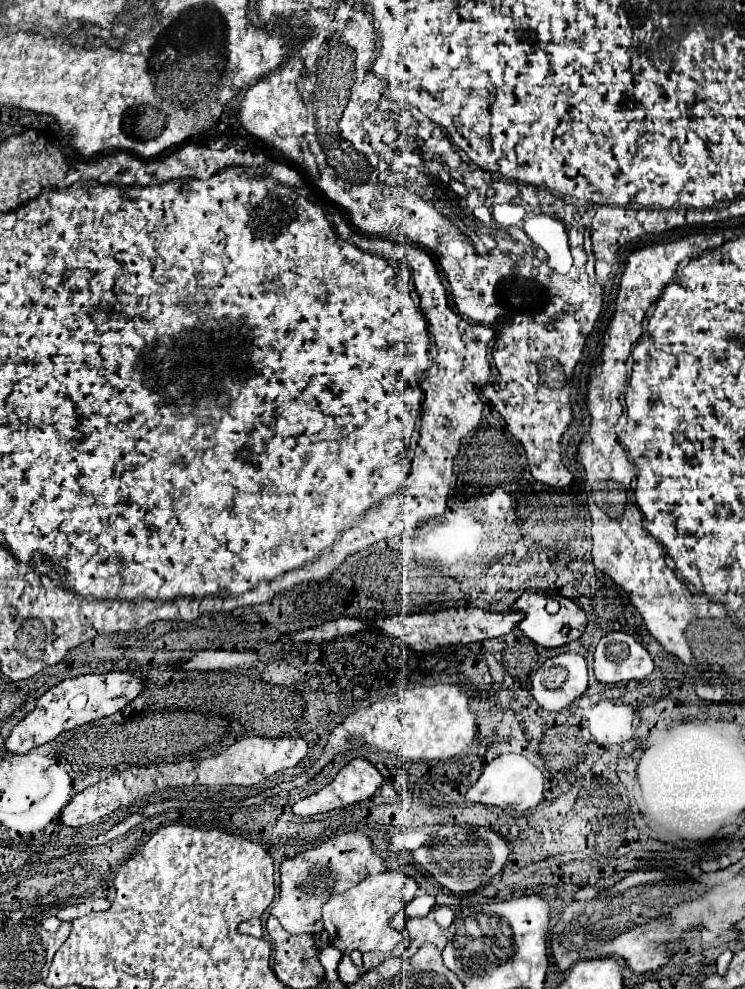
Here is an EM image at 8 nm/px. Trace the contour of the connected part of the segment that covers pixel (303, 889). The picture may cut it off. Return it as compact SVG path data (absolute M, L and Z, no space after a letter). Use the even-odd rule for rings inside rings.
M347 832L341 834L317 848L311 848L297 858L287 858L281 864L281 886L279 886L279 900L271 908L271 914L281 922L281 926L291 934L319 934L321 926L321 906L329 894L345 892L357 886L371 874L385 872L385 862L373 852L371 840L361 832Z

